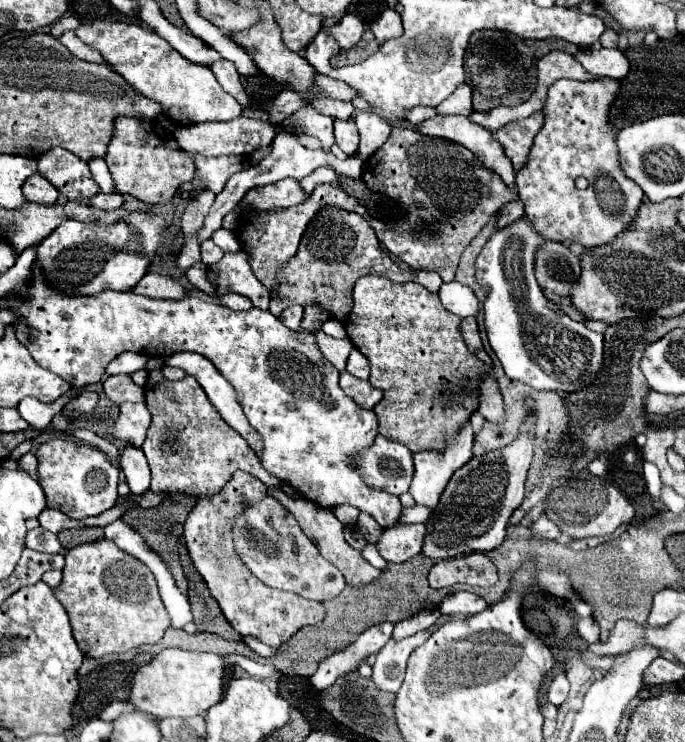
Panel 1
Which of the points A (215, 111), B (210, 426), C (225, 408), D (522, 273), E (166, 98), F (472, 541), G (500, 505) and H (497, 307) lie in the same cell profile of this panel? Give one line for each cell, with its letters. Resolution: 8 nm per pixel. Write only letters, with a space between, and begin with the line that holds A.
A E
B
C
D H
F G

